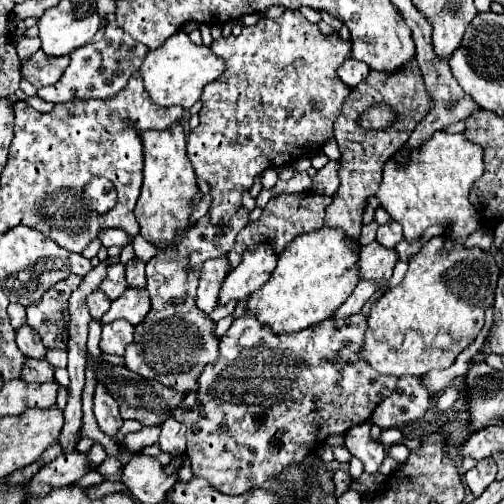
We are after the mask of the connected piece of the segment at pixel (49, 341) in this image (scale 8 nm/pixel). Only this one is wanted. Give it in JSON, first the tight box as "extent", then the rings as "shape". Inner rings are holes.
{"extent":[28,276,82,350],"shape":[[[70,276],[64,282],[58,282],[48,290],[36,306],[30,306],[28,312],[28,326],[36,330],[42,338],[42,344],[52,350],[52,348],[68,348],[68,340],[64,334],[64,310],[68,308],[68,298],[72,290],[78,288],[82,282],[82,276]]]}

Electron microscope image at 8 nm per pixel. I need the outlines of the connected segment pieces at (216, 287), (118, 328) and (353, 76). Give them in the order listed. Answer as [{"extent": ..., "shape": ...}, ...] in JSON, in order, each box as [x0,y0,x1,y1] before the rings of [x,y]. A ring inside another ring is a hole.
[{"extent":[196,256,230,314],"shape":[[[220,256],[220,258],[212,258],[206,260],[200,268],[200,284],[198,284],[198,296],[196,296],[196,304],[200,306],[200,310],[204,310],[206,314],[210,314],[216,306],[218,306],[218,294],[220,294],[220,286],[226,278],[226,274],[230,272],[230,262],[228,256]]]},{"extent":[100,320,134,356],"shape":[[[116,320],[110,324],[102,324],[102,338],[100,338],[100,350],[108,354],[124,356],[126,344],[132,342],[134,326],[124,320]]]},{"extent":[336,58,368,88],"shape":[[[346,58],[342,66],[336,70],[336,74],[344,84],[352,88],[352,86],[358,86],[366,78],[368,66],[364,66],[364,62],[356,62],[354,58]]]}]

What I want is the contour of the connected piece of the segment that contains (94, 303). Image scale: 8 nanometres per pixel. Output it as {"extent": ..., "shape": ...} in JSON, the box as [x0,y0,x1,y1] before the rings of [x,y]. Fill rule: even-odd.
{"extent":[86,292,110,320],"shape":[[[94,292],[94,294],[90,294],[88,298],[86,298],[86,302],[88,302],[88,308],[90,308],[90,316],[94,318],[94,320],[102,320],[102,314],[110,308],[110,300],[108,300],[108,296],[104,294],[104,292]]]}

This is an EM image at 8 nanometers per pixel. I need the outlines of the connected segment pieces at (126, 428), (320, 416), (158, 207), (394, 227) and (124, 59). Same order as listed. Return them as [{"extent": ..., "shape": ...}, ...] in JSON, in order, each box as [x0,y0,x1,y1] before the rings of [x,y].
[{"extent":[114,420,143,443],"shape":[[[124,420],[123,426],[119,430],[114,440],[116,440],[117,443],[121,443],[121,441],[124,439],[126,434],[137,432],[142,428],[143,428],[143,425],[136,420]]]},{"extent":[174,312,398,494],"shape":[[[250,312],[236,318],[232,322],[232,326],[228,328],[228,332],[220,338],[220,356],[218,356],[218,360],[212,366],[204,368],[204,372],[200,376],[200,390],[196,394],[188,394],[184,398],[184,402],[176,408],[176,414],[174,414],[174,418],[188,428],[188,432],[186,432],[186,438],[188,438],[186,454],[192,460],[192,472],[196,476],[204,476],[210,482],[210,486],[214,490],[222,492],[222,494],[244,494],[244,492],[248,492],[248,490],[252,490],[256,486],[260,488],[266,480],[280,474],[280,470],[284,470],[292,462],[302,462],[304,458],[310,458],[310,454],[322,442],[326,442],[328,436],[344,434],[344,432],[348,432],[348,428],[352,428],[352,426],[356,426],[356,424],[360,424],[364,420],[370,420],[370,414],[372,414],[374,406],[378,406],[388,394],[392,394],[392,390],[396,388],[398,378],[394,374],[378,374],[362,358],[360,352],[362,352],[362,346],[364,346],[364,332],[366,332],[366,316],[360,314],[360,312],[348,316],[346,320],[344,318],[328,318],[328,320],[322,320],[318,324],[312,324],[312,326],[308,326],[304,330],[292,332],[292,334],[276,334],[276,332],[272,332],[270,326],[262,324],[256,318],[256,314],[250,314]]]},{"extent":[134,122,200,248],"shape":[[[180,122],[172,124],[166,130],[144,130],[140,132],[142,148],[144,148],[144,184],[138,204],[134,208],[134,216],[140,224],[140,234],[164,248],[170,246],[176,238],[176,232],[186,230],[188,218],[192,214],[190,200],[200,200],[200,190],[196,184],[196,174],[186,156],[186,136]]]},{"extent":[376,222,402,246],"shape":[[[388,222],[384,226],[378,228],[376,232],[376,240],[382,244],[382,246],[396,246],[400,240],[402,240],[402,226],[398,222]]]},{"extent":[36,22,148,104],"shape":[[[108,22],[104,38],[100,42],[92,42],[88,46],[82,46],[80,50],[74,50],[70,54],[72,62],[62,74],[62,78],[52,86],[40,88],[36,96],[54,104],[68,102],[74,98],[80,98],[80,100],[108,98],[126,86],[130,74],[140,68],[146,54],[148,54],[148,46],[140,46],[140,42],[124,34],[124,30],[120,30],[114,22]]]}]

